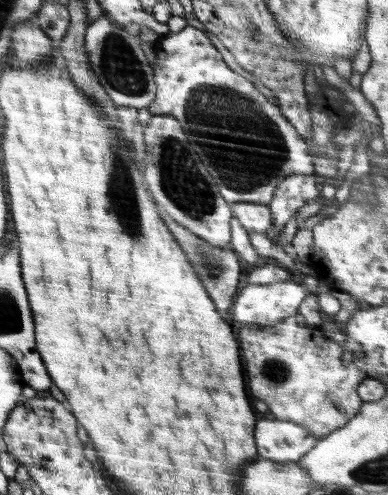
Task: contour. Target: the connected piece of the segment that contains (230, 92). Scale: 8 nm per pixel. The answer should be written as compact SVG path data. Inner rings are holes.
M187 25L178 34L168 32L161 36L152 48L157 55L156 66L152 66L157 94L147 109L152 115L172 115L179 120L196 154L218 186L220 196L229 205L238 202L268 205L275 198L276 187L284 177L292 174L315 175L312 155L295 125L252 83L225 64L204 32Z

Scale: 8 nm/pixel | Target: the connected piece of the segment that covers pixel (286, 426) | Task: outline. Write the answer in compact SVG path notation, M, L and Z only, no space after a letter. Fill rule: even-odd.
M260 420L256 424L256 448L260 448L260 457L279 463L296 463L312 447L316 446L316 436L304 425L294 421Z

